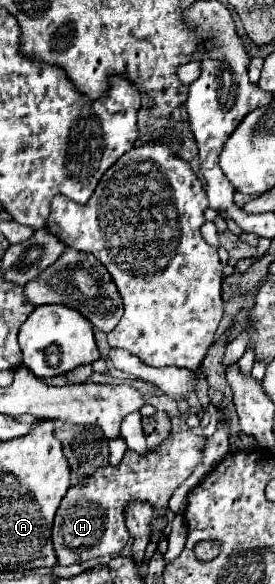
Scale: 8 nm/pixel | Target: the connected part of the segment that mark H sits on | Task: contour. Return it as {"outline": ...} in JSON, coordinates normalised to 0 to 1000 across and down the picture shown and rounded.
{"outline":[[[658,740],[615,747],[578,771],[498,777],[462,771],[425,798],[382,798],[331,815],[258,832],[200,880],[193,894],[193,935],[222,969],[302,966],[331,955],[433,949],[469,928],[476,914],[455,901],[455,870],[469,860],[542,860],[556,866],[556,908],[607,901],[607,860],[636,836],[687,818],[702,801],[731,791],[745,750],[702,740]]]}

